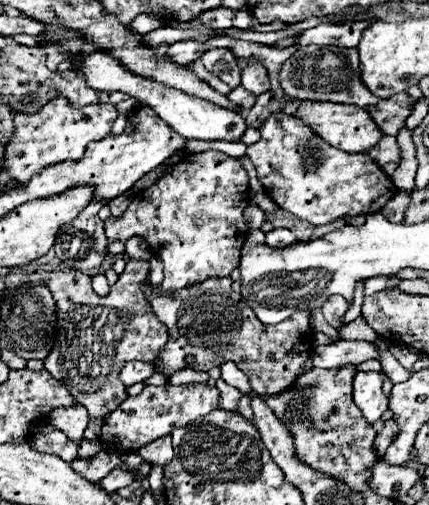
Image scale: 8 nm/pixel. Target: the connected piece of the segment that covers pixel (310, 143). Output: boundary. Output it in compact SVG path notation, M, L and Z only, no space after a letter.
M283 111L273 113L261 127L261 141L247 147L247 157L253 161L257 169L257 179L265 187L267 195L285 211L293 213L299 219L305 219L313 225L325 225L333 219L345 215L367 215L381 211L387 201L397 193L393 181L381 171L375 161L365 153L347 153L333 145L329 145L323 137L319 137L303 119L295 115L287 115Z

